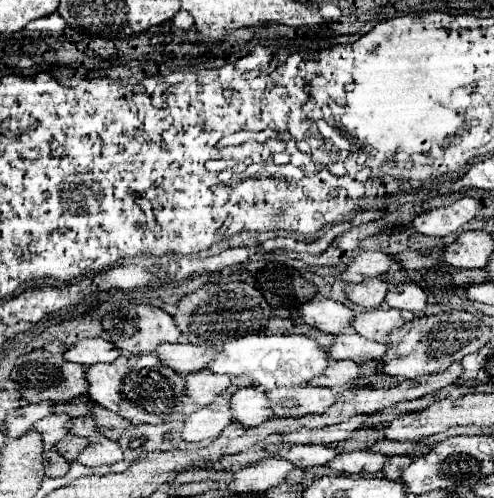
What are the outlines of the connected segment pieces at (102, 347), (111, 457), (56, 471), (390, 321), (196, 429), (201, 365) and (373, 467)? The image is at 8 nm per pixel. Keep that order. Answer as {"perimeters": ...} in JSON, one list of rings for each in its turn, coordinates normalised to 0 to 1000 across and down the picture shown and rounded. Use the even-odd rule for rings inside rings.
{"perimeters":[[[[206,677],[170,681],[134,705],[134,721],[146,729],[162,729],[162,733],[223,729],[223,725],[239,721],[243,713],[247,713],[247,705],[239,705],[239,697],[231,697],[231,689],[223,689]]],[[[206,882],[206,886],[190,886],[178,902],[170,902],[158,918],[158,930],[174,938],[198,938],[198,934],[231,934],[247,922],[251,914],[243,894],[235,886]]],[[[105,898],[105,906],[93,906],[93,954],[97,958],[126,958],[142,946],[142,930]]],[[[717,616],[713,657],[741,681],[773,685],[789,665],[818,657],[826,637],[810,620],[733,620]]],[[[429,809],[421,817],[409,817],[405,825],[389,829],[377,845],[372,845],[372,861],[368,861],[368,878],[377,886],[409,886],[409,882],[437,882],[453,857],[462,857],[466,849],[474,849],[474,841],[466,841],[466,817],[462,809]]],[[[328,689],[316,705],[324,725],[360,749],[389,749],[401,741],[417,741],[417,729],[441,713],[433,697],[389,693],[389,689]]],[[[713,906],[713,910],[688,910],[684,922],[672,922],[664,930],[668,942],[696,950],[696,954],[729,954],[733,946],[741,950],[765,950],[781,934],[789,918],[757,906]]]]}

